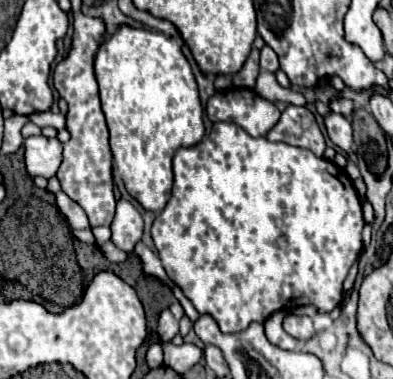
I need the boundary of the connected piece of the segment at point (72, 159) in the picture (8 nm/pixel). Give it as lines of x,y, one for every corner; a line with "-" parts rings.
73,16
73,42
71,42
71,50
69,50
69,56
63,58
55,70
53,70
53,86
55,90
59,92
59,96
63,96
67,100
67,130
71,134
69,142
63,144
63,162
57,170
57,178
61,182
61,190
71,198
75,200
83,210
85,214
89,216
89,224
91,228
95,226
109,226
113,216
115,216
115,194
113,194
113,158
111,158
111,150
109,150
109,128
105,124
105,116
101,112
101,106
99,106
99,94
97,94
97,82
95,82
95,76
93,76
93,58
95,58
95,52
97,48
101,46
101,42
107,38
107,32
105,32
105,22
101,18
91,18
91,16

